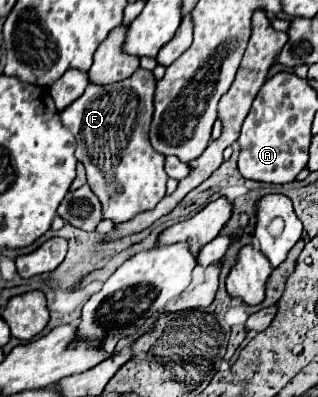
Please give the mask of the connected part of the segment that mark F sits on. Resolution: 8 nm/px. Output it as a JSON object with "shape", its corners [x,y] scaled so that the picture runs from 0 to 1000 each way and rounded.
{"shape":[[[431,174],[406,199],[343,219],[280,214],[267,234],[192,280],[198,315],[242,350],[236,395],[274,426],[274,466],[318,506],[324,552],[387,562],[431,537],[481,526],[519,491],[519,395],[469,360],[487,199],[475,179]]]}

